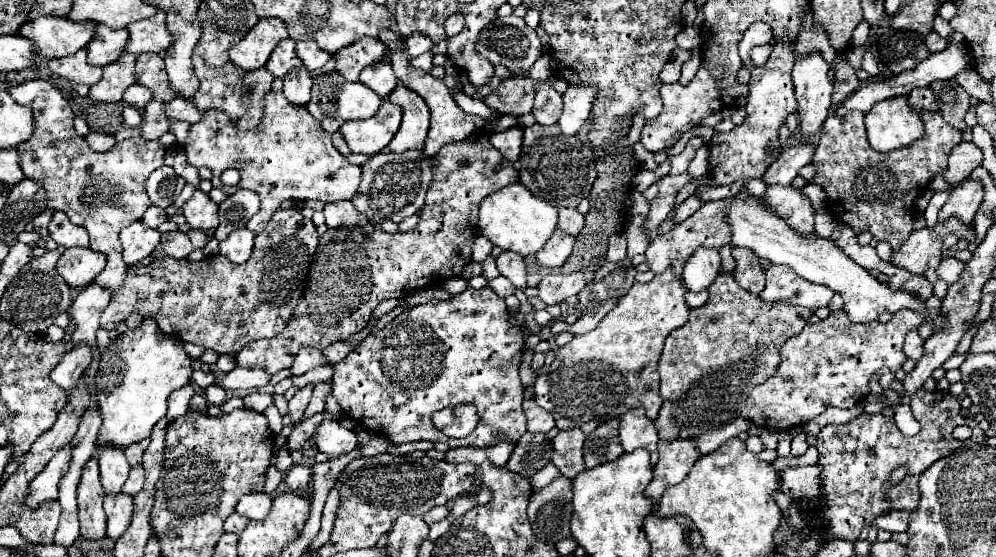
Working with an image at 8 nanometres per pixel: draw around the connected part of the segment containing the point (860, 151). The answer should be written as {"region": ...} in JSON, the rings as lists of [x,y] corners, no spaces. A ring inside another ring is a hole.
{"region":[[[848,111],[842,117],[830,115],[822,125],[812,161],[818,167],[814,183],[826,191],[830,213],[850,225],[854,233],[870,231],[874,239],[888,241],[892,249],[904,243],[912,233],[916,197],[928,187],[936,173],[948,167],[950,151],[962,141],[962,133],[950,127],[940,111],[922,111],[920,117],[926,131],[918,141],[892,153],[880,153],[868,145],[864,115],[860,111]]]}

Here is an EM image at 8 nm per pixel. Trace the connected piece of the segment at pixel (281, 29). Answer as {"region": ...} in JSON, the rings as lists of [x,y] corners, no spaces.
{"region":[[[260,19],[248,35],[230,47],[230,61],[242,71],[254,71],[266,65],[278,41],[286,39],[288,31],[280,19]]]}

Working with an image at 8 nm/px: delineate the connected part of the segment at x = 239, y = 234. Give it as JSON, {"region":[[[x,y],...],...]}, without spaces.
{"region":[[[236,229],[226,241],[220,243],[220,253],[232,263],[246,263],[254,247],[254,233],[248,229]]]}

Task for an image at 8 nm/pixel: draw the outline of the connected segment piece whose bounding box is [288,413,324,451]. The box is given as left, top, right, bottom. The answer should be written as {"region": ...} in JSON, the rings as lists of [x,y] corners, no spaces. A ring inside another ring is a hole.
{"region":[[[316,413],[316,415],[308,417],[308,419],[298,421],[294,425],[294,429],[292,429],[292,435],[288,437],[288,451],[304,447],[304,443],[316,433],[316,429],[322,423],[322,419],[324,419],[324,413]]]}

